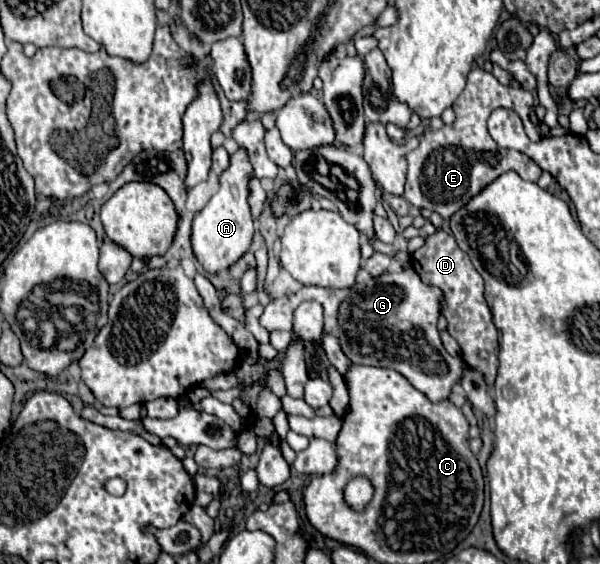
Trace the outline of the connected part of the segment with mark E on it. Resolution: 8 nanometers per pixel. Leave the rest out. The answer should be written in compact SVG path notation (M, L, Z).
M476 68L476 70L472 70L472 72L468 74L468 84L466 84L466 88L464 88L464 92L462 92L462 94L458 96L458 100L456 100L456 102L454 102L454 106L452 106L452 108L454 108L454 112L456 112L456 120L454 120L454 124L452 124L452 126L444 126L444 128L440 128L440 130L436 130L436 132L430 132L430 130L426 130L426 134L424 134L424 140L420 142L420 146L418 146L418 148L416 148L416 150L412 152L412 156L407 155L407 162L408 162L408 158L410 158L410 166L408 166L408 171L406 174L406 188L404 188L404 194L402 194L402 196L404 196L404 198L406 198L406 200L408 200L410 204L412 204L412 206L416 206L416 208L428 208L428 210L432 210L432 212L438 212L438 214L440 214L440 216L442 216L444 220L448 220L448 218L450 218L450 216L452 216L454 212L458 212L458 210L460 210L460 208L462 208L464 204L468 204L468 200L470 200L472 196L476 196L476 194L478 194L478 192L480 192L480 190L482 190L484 186L488 186L490 182L494 182L494 180L496 180L496 178L498 178L500 174L504 174L504 172L508 172L508 170L514 170L514 172L518 172L518 174L520 174L520 176L522 176L524 180L532 180L532 182L536 182L536 180L538 180L538 178L542 176L542 172L543 172L539 168L539 166L537 166L534 162L532 162L532 160L528 160L528 158L526 158L524 154L520 154L520 152L516 152L516 158L510 158L510 152L508 152L508 150L502 150L502 148L498 148L498 144L496 144L496 142L492 140L492 136L490 136L490 134L488 134L488 130L486 130L486 120L488 120L488 116L492 114L492 110L496 110L496 108L512 108L512 110L516 110L516 112L518 112L518 116L522 116L522 122L524 122L524 128L526 128L526 132L528 132L528 136L530 136L530 140L540 140L540 134L538 134L538 130L536 130L536 126L534 126L534 124L532 124L532 120L530 120L530 110L532 110L532 106L534 106L534 96L532 96L532 92L528 92L528 90L524 90L524 88L520 88L520 86L502 86L502 84L500 84L500 82L498 82L498 80L496 80L496 78L494 78L494 76L490 74L490 72L486 72L486 70L480 70L480 68Z

